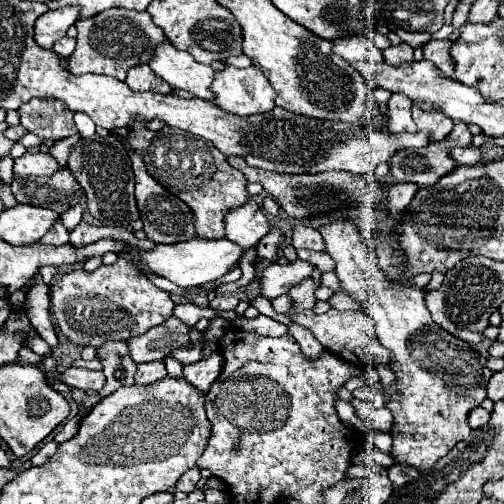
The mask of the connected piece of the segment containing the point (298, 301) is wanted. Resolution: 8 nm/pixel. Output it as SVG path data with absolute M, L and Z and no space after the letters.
M306 278L304 282L296 284L288 296L292 300L292 312L300 312L300 310L310 310L316 304L316 296L314 296L316 284L312 282L312 278Z

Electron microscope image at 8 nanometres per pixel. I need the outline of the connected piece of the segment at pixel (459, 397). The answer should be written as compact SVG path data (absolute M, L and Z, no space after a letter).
M334 220L334 222L326 222L326 224L322 224L320 226L320 234L322 234L322 238L324 238L324 244L326 244L326 252L334 258L334 262L336 262L336 276L338 276L338 280L340 280L340 286L342 286L342 292L346 294L346 296L350 296L352 300L356 300L370 316L372 316L372 320L374 320L374 324L376 324L376 332L378 332L378 340L392 352L392 358L394 358L394 362L392 362L392 370L396 372L396 376L398 376L398 390L402 392L402 398L398 398L398 400L392 400L392 402L388 402L388 410L392 412L392 416L394 416L394 426L392 426L392 434L396 434L398 438L394 438L394 444L392 444L392 456L394 456L394 460L396 462L402 462L402 464L410 464L410 466L414 466L414 468L418 468L418 470L428 470L428 468L432 468L442 456L446 456L450 450L452 450L452 446L456 446L460 440L464 440L464 438L468 438L468 434L472 432L472 428L468 426L468 414L470 414L470 410L472 408L476 408L476 406L480 406L484 400L486 400L486 386L488 386L488 382L490 382L490 378L492 378L492 370L490 368L486 368L486 366L470 366L470 364L464 364L464 342L462 340L458 340L456 336L452 336L452 334L448 334L448 332L444 332L440 326L436 326L434 322L432 322L432 318L430 318L430 310L426 308L426 304L424 304L424 290L420 290L420 288L414 288L414 286L390 286L388 282L386 282L386 274L376 266L376 256L374 256L374 248L368 248L368 244L366 244L366 240L364 240L364 236L356 230L356 226L350 222L350 220Z

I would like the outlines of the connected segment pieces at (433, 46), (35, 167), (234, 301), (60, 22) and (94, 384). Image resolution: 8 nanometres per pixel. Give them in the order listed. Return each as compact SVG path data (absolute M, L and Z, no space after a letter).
M440 40L440 42L428 42L424 46L424 58L434 62L442 70L442 76L448 78L454 76L454 62L450 56L450 48L454 42L456 40Z
M36 152L36 154L24 154L22 158L14 160L14 176L16 178L26 178L26 176L50 176L62 166L56 162L54 156Z
M216 296L214 300L210 300L210 308L220 308L220 310L234 310L238 306L238 298L236 296Z
M64 6L42 14L34 24L34 38L38 46L50 48L56 40L66 36L66 30L78 20L78 12L80 10L76 10L76 6Z
M66 368L66 370L58 370L54 378L46 378L50 382L50 386L54 382L62 382L70 388L80 388L80 390L94 390L100 392L104 388L104 374L102 372L94 372L94 370L84 370L84 368Z

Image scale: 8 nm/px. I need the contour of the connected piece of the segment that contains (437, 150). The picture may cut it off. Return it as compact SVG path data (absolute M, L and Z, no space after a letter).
M458 122L442 142L428 144L424 150L400 150L390 158L390 174L398 182L412 182L420 188L434 186L444 174L456 170L456 160L448 150L464 146L464 138L472 138L466 124Z

